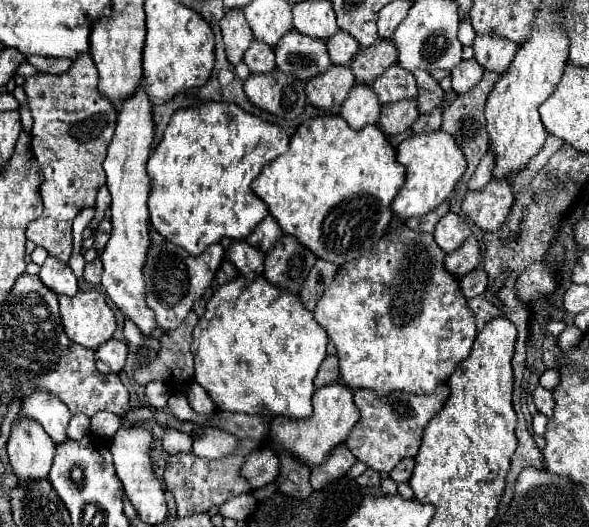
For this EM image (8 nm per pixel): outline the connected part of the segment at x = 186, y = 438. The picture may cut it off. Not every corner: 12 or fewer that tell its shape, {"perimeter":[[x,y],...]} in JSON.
{"perimeter":[[164,428],[162,446],[168,454],[192,450],[192,436]]}

